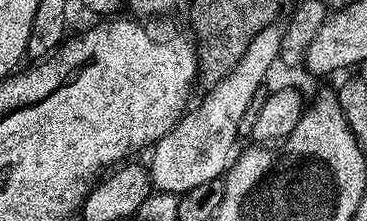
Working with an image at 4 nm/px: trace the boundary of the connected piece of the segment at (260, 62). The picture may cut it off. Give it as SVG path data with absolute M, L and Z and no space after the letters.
M272 22L263 27L253 42L246 48L244 54L238 60L237 65L222 79L217 86L208 89L204 95L205 98L194 110L190 109L184 113L177 126L169 133L163 135L151 150L151 164L149 163L148 175L151 178L152 185L160 192L174 192L176 195L182 195L193 189L195 186L201 186L204 182L211 182L220 179L225 173L232 161L235 149L235 142L243 118L250 108L265 76L277 64L280 59L282 48L282 36L284 27L277 22Z

